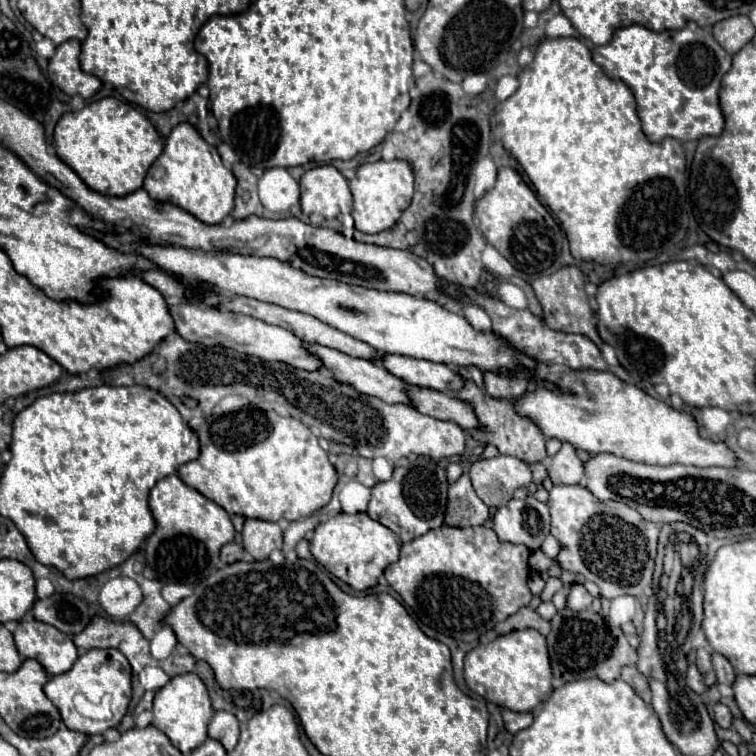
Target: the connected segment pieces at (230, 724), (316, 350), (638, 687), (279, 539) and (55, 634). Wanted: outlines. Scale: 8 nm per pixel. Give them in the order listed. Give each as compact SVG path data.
M215 712L209 724L209 738L219 740L231 752L239 740L239 720L231 712Z
M305 342L305 348L309 352L313 352L315 356L319 356L321 362L325 364L325 368L329 368L339 382L351 384L361 394L377 396L377 398L381 398L381 400L385 400L389 404L413 404L413 400L409 398L409 392L407 392L407 382L401 380L401 378L397 378L397 376L393 376L381 364L373 364L373 362L361 360L361 358L349 358L347 354L341 354L339 350L333 350L333 348L325 348L321 344L307 344Z
M625 666L621 670L621 680L625 680L629 686L633 686L633 690L649 704L651 702L651 690L649 690L649 682L647 678L635 668L635 666Z
M245 520L243 526L243 548L255 558L265 560L275 548L283 546L283 532L277 522L267 520Z
M21 620L13 632L15 646L23 658L33 658L45 666L47 674L63 674L77 660L71 636L39 620Z

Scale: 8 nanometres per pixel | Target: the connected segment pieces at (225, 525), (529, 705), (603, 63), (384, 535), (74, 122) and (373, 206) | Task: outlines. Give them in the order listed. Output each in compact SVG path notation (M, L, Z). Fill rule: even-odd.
M171 474L159 480L151 490L149 508L157 528L147 538L145 560L155 580L161 584L195 584L217 570L221 546L231 542L235 536L231 518L219 504L185 486L177 474Z
M531 628L503 634L465 656L465 682L469 690L513 712L533 712L551 694L551 678L545 638Z
M689 22L681 30L663 30L663 32L653 32L639 24L619 28L609 44L593 48L593 60L605 70L609 78L619 78L633 90L643 132L651 142L661 142L663 138L675 138L685 142L721 134L725 120L719 110L717 92L721 86L721 78L727 74L731 66L731 54L727 54L717 44L711 32L703 30L695 22Z
M341 512L329 518L327 522L321 522L315 528L315 534L317 536L310 542L310 551L315 560L321 566L325 566L333 576L337 576L341 582L345 582L355 590L367 590L375 586L383 570L389 564L397 562L399 558L401 548L399 538L387 526L381 526L381 522L371 520L365 512L361 514Z
M111 96L95 100L83 110L63 114L53 136L57 156L71 166L91 190L107 196L125 196L141 188L149 166L163 150L155 126L131 104Z
M379 160L371 164L361 164L357 176L349 180L353 194L353 218L355 228L367 234L377 234L391 228L409 206L413 198L413 168L407 160Z

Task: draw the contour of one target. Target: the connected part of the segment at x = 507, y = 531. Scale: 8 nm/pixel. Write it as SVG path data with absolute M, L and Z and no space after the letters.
M527 496L525 500L509 500L499 506L493 516L493 530L501 542L525 544L529 550L537 550L549 534L551 514L549 506Z

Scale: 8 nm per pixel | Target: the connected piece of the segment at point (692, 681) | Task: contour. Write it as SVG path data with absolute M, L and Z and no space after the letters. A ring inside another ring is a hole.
M691 664L691 666L687 668L685 682L687 682L687 686L689 686L693 692L697 692L697 694L703 694L703 692L707 690L707 688L705 688L705 684L701 682L701 674L699 674L699 670L697 670L697 666L695 666L695 664Z

